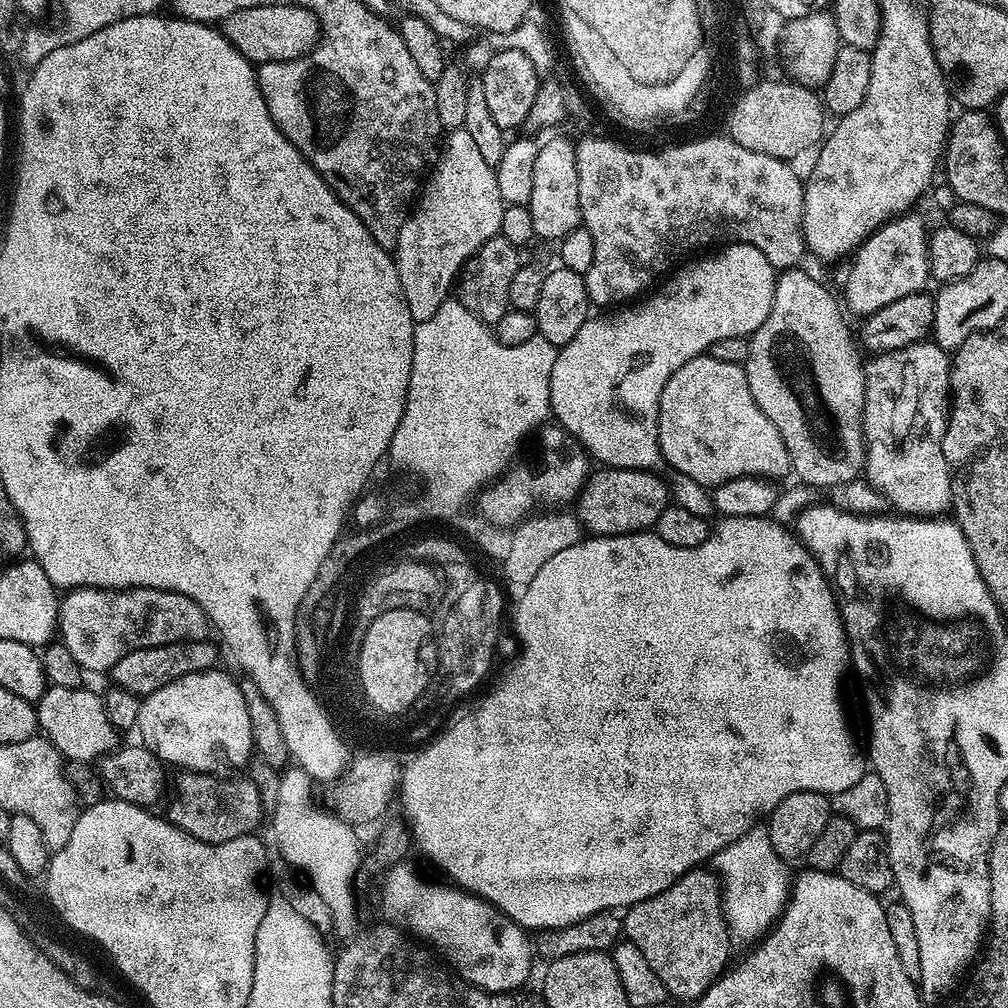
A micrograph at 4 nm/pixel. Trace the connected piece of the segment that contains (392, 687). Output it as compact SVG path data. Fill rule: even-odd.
M423 611L387 612L374 618L376 625L372 632L367 632L364 644L364 689L367 696L372 696L378 707L384 711L404 708L404 704L412 701L424 688L424 680L428 680L428 664L432 664L434 647L434 624L424 617Z

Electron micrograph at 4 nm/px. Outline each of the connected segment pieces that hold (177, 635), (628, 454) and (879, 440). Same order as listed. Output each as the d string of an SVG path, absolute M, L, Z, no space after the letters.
M74 588L60 596L60 623L58 640L70 650L70 655L85 673L107 673L130 650L142 650L150 646L173 644L183 640L203 640L209 631L208 618L190 598L170 590L153 588Z
M730 244L713 251L711 254L701 255L696 259L700 258L701 260L696 260L693 264L685 263L680 266L685 266L685 268L677 267L651 294L645 295L627 306L620 306L615 310L596 314L600 316L593 315L584 323L582 330L578 330L578 334L574 334L574 338L570 338L570 342L563 345L556 353L554 370L550 370L551 415L554 417L555 423L559 424L561 428L565 428L569 436L572 436L582 445L585 452L595 463L597 460L597 465L605 468L663 469L665 467L664 455L658 442L658 414L660 413L660 395L666 386L666 382L670 382L670 374L674 374L674 370L679 370L682 366L686 366L686 362L690 362L695 356L705 355L708 348L714 346L714 342L718 342L721 338L747 337L749 334L756 332L758 326L762 326L762 322L766 322L766 318L770 314L772 303L774 302L778 269L770 262L770 258L766 258L766 254L762 254L762 250L758 250L758 246Z
M934 342L911 344L902 350L882 352L864 364L864 458L863 475L897 513L940 518L952 506L952 471L948 469L942 438L950 411L952 365L945 349Z

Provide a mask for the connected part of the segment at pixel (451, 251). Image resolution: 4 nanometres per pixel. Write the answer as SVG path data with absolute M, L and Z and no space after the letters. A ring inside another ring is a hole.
M464 127L451 129L443 137L438 159L418 203L404 221L394 249L402 294L416 324L438 314L438 306L450 299L448 291L453 291L464 263L490 238L500 235L505 207L502 194L498 194L494 165L482 158Z

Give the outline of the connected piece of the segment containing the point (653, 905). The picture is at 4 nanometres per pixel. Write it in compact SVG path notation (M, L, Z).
M704 866L694 868L678 878L674 886L662 890L662 894L654 894L627 909L622 916L622 932L630 942L634 942L634 946L638 946L638 950L642 950L646 962L650 962L654 969L654 974L662 978L662 986L666 986L669 997L677 996L678 999L689 1002L699 1000L700 995L719 976L724 975L730 964L728 955L734 947L728 934L728 923L724 920L720 877Z

